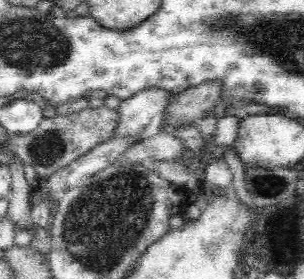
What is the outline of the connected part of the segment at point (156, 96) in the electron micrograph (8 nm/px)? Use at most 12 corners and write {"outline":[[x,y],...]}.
{"outline":[[150,86],[123,100],[113,136],[139,134],[170,98]]}

